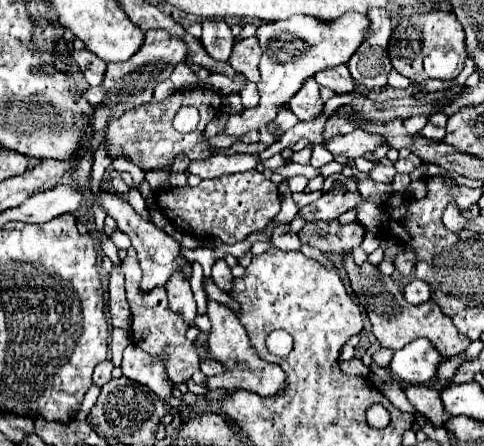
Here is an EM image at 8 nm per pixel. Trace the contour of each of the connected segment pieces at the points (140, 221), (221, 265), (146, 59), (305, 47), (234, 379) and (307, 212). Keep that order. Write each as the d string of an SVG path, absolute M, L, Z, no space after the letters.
M102 192L102 194L100 194L100 204L104 206L106 214L112 216L112 218L118 222L118 228L120 228L124 234L130 236L132 246L134 246L136 252L138 252L138 260L140 260L140 266L142 266L142 272L144 272L142 282L140 282L140 288L142 288L142 290L152 290L154 286L166 286L170 274L172 274L174 270L178 270L178 268L190 278L190 274L192 274L190 262L180 256L180 244L178 244L172 236L168 236L164 230L156 228L152 222L148 222L148 220L144 220L142 216L138 216L128 202L124 202L122 198L118 198L118 196L114 196L114 194Z
M216 260L214 262L214 266L212 266L212 280L214 280L214 284L220 288L220 290L224 290L224 292L232 292L232 286L234 286L234 276L232 276L232 272L230 272L230 268L228 268L228 264L224 262L224 260Z
M150 30L146 32L146 38L138 50L130 59L126 62L108 62L106 66L106 74L104 74L104 82L102 82L102 88L106 90L106 96L104 96L104 102L100 106L94 106L94 114L92 118L86 118L86 126L94 132L94 134L100 134L106 130L108 122L112 118L120 118L126 110L132 110L132 108L138 108L146 102L152 100L152 90L158 82L164 82L170 78L174 66L184 60L186 56L186 46L180 38L176 36L170 36L168 32L164 30Z
M346 12L344 16L340 16L330 24L320 22L312 16L292 16L288 20L260 24L256 30L256 38L260 40L260 46L264 50L260 60L260 82L256 84L260 92L260 104L252 110L232 114L222 134L240 138L250 130L266 126L270 120L276 118L278 108L282 104L288 104L288 100L300 90L306 78L314 76L318 70L346 64L360 46L360 42L364 40L368 26L370 26L368 16L362 16L358 12Z
M208 298L208 310L206 310L208 318L211 322L211 330L209 333L208 342L210 342L210 350L212 354L216 356L218 362L222 362L226 366L226 374L222 376L212 376L208 378L206 386L210 390L216 390L216 388L228 388L228 390L236 390L236 388L246 388L246 390L252 390L260 396L268 396L268 398L274 398L276 394L284 392L288 386L286 386L286 374L284 370L278 366L278 364L270 364L270 362L264 362L258 358L256 350L252 350L252 344L248 342L248 334L244 330L244 326L240 326L240 320L236 318L236 314L220 304L220 302L214 302Z
M334 182L332 190L326 192L320 200L304 206L298 210L298 216L304 218L304 222L316 222L316 220L336 220L342 212L352 210L362 202L360 194L354 194L346 188L342 188L342 182Z

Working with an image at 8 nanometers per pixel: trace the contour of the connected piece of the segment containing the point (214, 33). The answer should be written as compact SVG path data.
M224 20L202 22L202 46L214 60L228 60L232 44L234 44L234 36Z

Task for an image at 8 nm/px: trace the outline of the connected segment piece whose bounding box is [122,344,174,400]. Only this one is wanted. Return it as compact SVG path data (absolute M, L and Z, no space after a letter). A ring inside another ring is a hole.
M130 344L124 350L122 374L126 378L134 380L134 382L140 382L140 384L148 386L152 392L156 392L164 400L172 398L174 384L168 378L168 372L166 372L166 366L164 366L164 356L152 358L148 352Z

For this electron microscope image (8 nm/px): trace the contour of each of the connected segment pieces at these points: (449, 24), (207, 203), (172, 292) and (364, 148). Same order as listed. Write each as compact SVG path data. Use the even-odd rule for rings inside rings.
M430 12L430 14L414 14L394 26L390 38L390 60L396 72L404 74L412 82L418 80L448 80L456 78L466 60L466 46L464 46L464 30L454 14L448 12Z
M246 170L202 180L196 188L166 188L158 192L156 200L164 216L184 232L196 234L198 238L214 236L224 244L242 242L250 232L262 230L280 212L278 186L272 180L264 178L260 170Z
M172 274L170 282L166 286L166 292L168 292L168 300L170 300L172 310L178 312L180 316L184 316L184 320L188 324L192 324L198 310L196 310L196 300L192 296L192 288L190 288L188 278L184 278L184 274Z
M354 130L344 136L336 136L326 142L326 148L332 154L342 154L346 158L360 158L364 154L374 152L378 146L388 144L384 136L380 134L368 134L364 130Z

